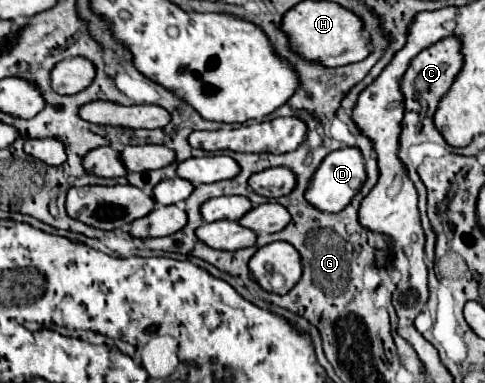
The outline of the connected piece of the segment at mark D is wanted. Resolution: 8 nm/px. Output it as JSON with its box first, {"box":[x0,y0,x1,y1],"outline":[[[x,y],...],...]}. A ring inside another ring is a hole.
{"box":[306,147,366,213],"outline":[[[344,147],[344,149],[332,151],[322,161],[322,165],[316,169],[316,173],[312,177],[312,183],[306,191],[306,199],[320,211],[338,213],[346,205],[350,205],[354,195],[362,189],[364,181],[366,181],[366,167],[364,167],[364,157],[362,157],[360,149],[358,147]]]}

